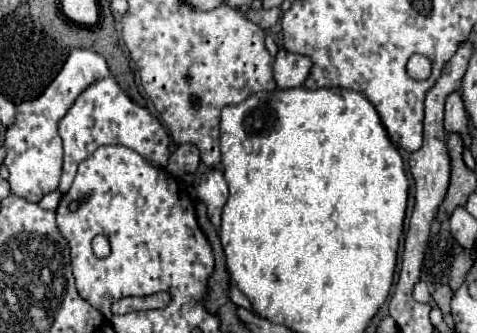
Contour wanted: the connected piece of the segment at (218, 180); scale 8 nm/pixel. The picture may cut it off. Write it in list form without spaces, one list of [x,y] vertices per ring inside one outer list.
[[[209,170],[201,176],[197,186],[197,198],[207,206],[207,214],[215,228],[221,224],[221,210],[229,198],[225,176],[219,170]]]

